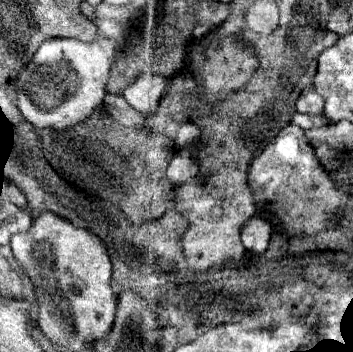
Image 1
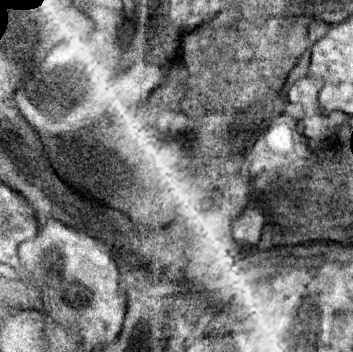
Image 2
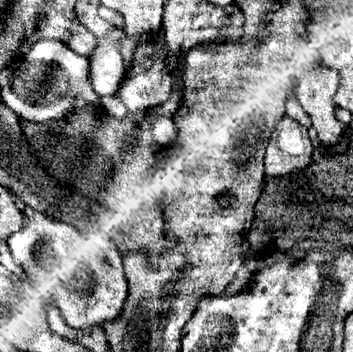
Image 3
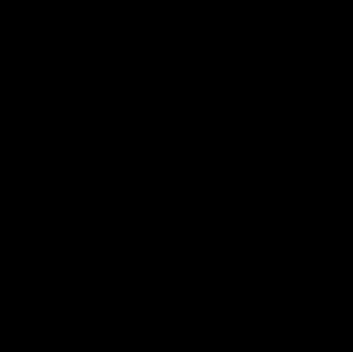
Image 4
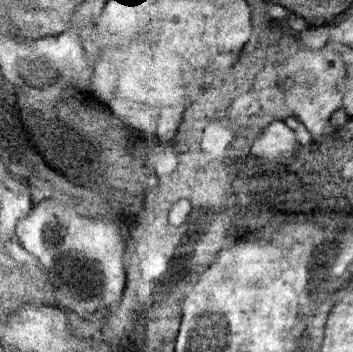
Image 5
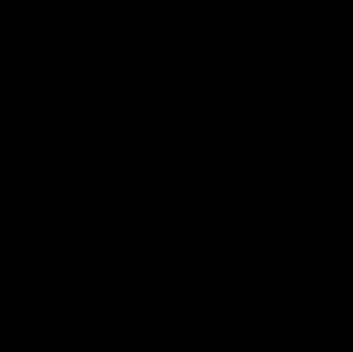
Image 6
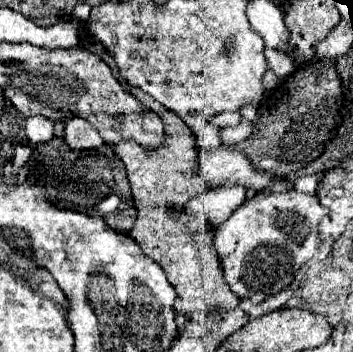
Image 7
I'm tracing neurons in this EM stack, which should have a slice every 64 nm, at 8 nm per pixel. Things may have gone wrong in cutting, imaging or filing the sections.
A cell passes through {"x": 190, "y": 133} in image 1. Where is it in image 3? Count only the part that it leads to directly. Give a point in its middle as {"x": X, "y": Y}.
{"x": 164, "y": 129}

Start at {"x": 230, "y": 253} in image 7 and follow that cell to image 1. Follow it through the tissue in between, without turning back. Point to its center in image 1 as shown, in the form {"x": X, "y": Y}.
{"x": 71, "y": 269}

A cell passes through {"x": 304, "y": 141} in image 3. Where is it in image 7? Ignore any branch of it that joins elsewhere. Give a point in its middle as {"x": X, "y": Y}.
{"x": 78, "y": 134}

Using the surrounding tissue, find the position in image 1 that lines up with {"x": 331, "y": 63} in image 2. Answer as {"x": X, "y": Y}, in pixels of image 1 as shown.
{"x": 338, "y": 73}

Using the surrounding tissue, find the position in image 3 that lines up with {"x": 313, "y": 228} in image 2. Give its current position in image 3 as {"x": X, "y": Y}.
{"x": 326, "y": 232}

